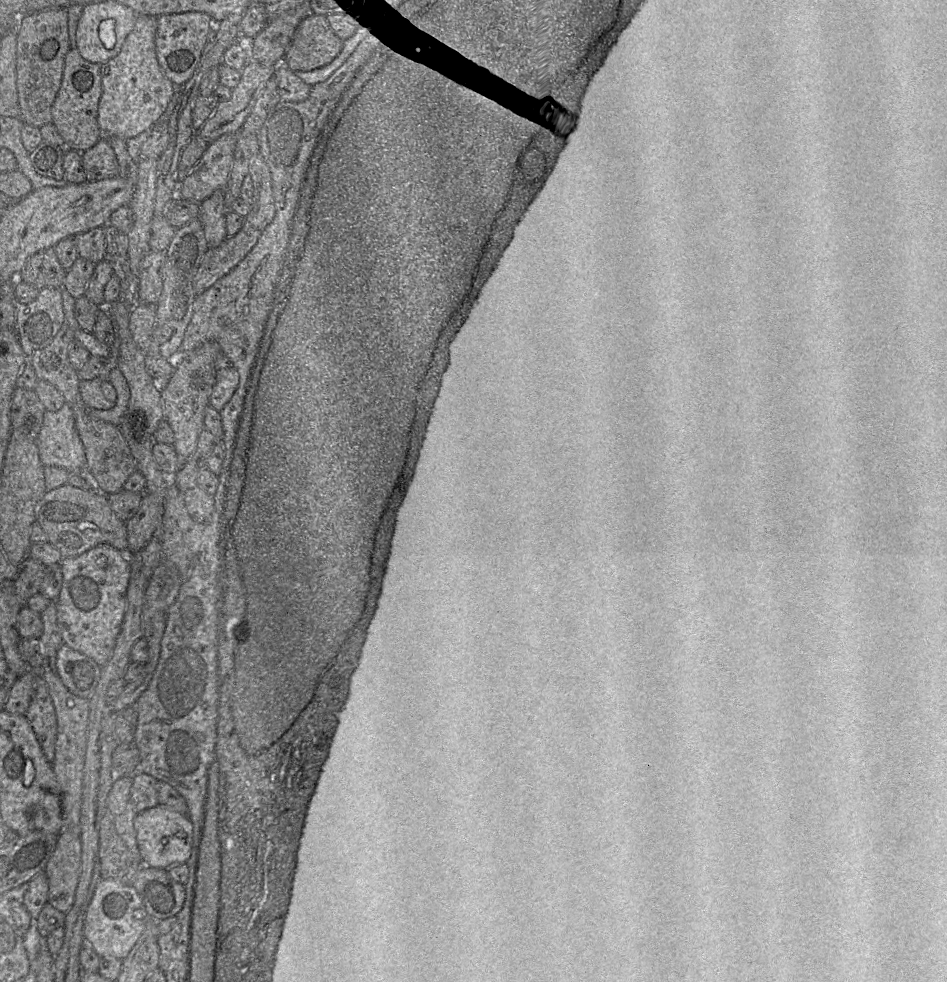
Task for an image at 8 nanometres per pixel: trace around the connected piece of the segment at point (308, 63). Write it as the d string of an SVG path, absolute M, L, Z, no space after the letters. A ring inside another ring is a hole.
M310 14L298 25L283 64L292 71L312 71L330 62L343 42L331 28L327 15Z

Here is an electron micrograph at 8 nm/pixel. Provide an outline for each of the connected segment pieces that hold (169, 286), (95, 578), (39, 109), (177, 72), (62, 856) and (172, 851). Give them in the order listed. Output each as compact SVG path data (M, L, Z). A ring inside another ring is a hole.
M199 217L177 229L166 250L163 291L156 304L156 323L151 344L143 351L146 356L160 356L169 360L179 357L184 335L193 315L193 302L196 297L193 291L193 279L210 248Z
M100 545L77 557L63 558L60 566L63 581L55 605L63 644L103 667L112 658L127 608L130 556L110 545Z
M52 8L31 11L17 20L17 92L20 107L20 119L25 125L42 127L52 123L51 108L62 84L65 57L71 49L68 33L67 8Z
M186 11L158 16L156 32L158 61L164 74L176 87L183 86L193 76L205 47L212 39L215 23L213 17L203 11Z
M62 830L44 872L49 884L48 903L67 913L74 903L81 873L81 841L78 830Z
M164 806L140 812L134 820L136 840L141 861L145 866L169 869L175 864L186 864L191 854L193 827L186 814Z

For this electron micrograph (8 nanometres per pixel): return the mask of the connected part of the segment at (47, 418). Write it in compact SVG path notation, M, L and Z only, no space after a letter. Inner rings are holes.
M67 404L58 411L45 412L36 444L44 466L62 467L71 474L81 474L86 469L84 447Z

